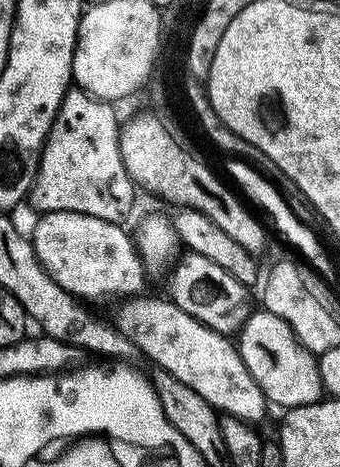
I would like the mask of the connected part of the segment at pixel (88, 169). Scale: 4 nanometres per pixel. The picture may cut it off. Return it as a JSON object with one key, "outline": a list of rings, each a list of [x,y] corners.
{"outline":[[[71,87],[65,92],[60,109],[57,110],[56,121],[45,140],[38,163],[37,176],[33,180],[27,201],[31,208],[39,213],[47,211],[71,211],[83,213],[85,216],[97,217],[108,223],[126,222],[135,203],[136,186],[126,173],[118,151],[119,118],[106,100],[98,100],[89,92],[78,87]]]}

